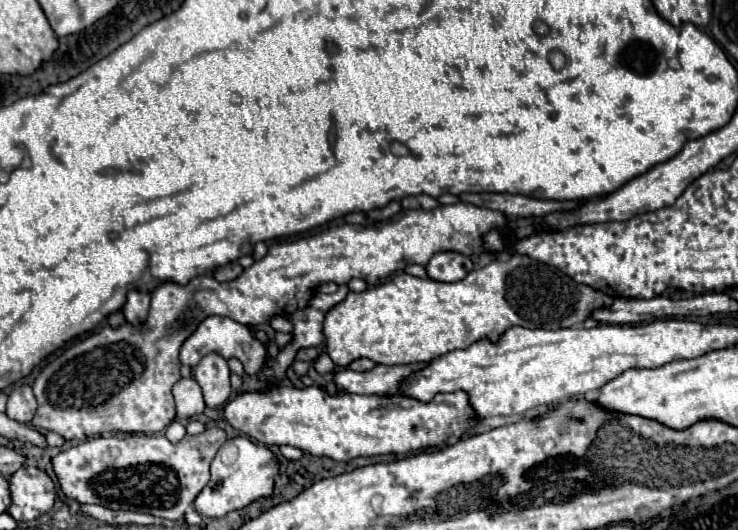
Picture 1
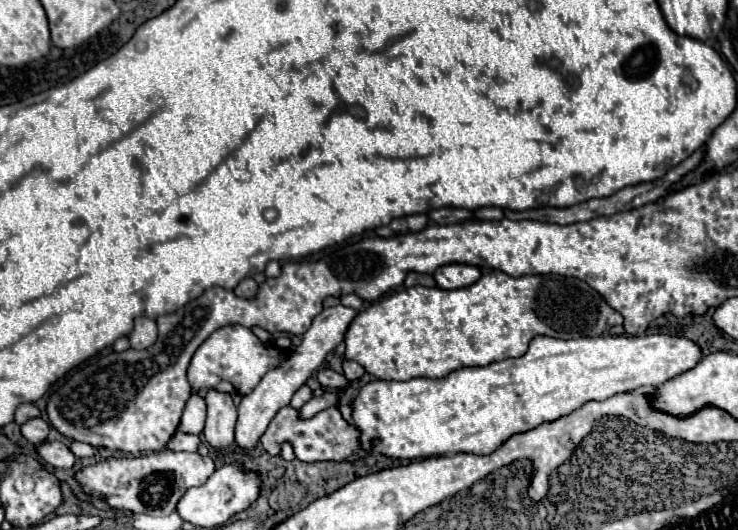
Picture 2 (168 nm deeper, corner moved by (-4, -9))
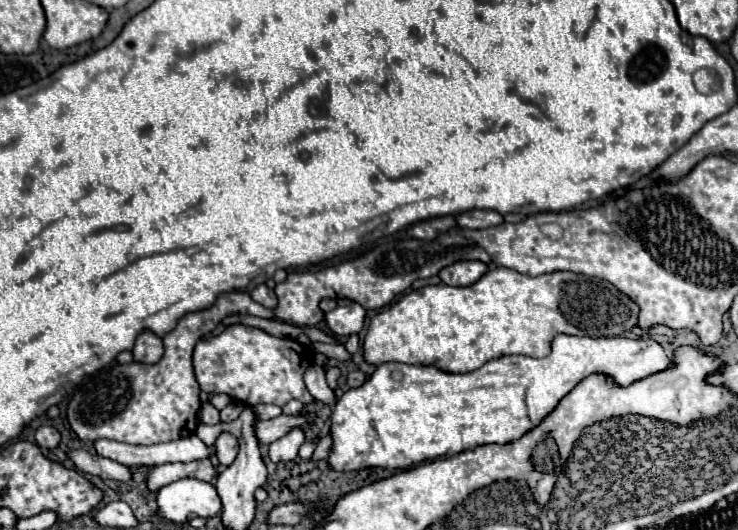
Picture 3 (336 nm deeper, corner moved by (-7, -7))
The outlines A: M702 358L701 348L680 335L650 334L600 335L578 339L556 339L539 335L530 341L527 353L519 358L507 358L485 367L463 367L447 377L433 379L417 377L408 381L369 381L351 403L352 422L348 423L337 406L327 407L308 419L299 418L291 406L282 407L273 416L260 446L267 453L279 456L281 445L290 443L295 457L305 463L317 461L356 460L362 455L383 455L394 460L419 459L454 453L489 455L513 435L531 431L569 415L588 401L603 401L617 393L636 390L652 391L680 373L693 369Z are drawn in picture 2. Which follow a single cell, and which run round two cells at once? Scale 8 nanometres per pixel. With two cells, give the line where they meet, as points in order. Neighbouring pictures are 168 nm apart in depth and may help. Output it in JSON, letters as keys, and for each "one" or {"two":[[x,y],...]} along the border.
{"A":{"two":[[351,424],[359,433],[358,443],[363,454]]}}

